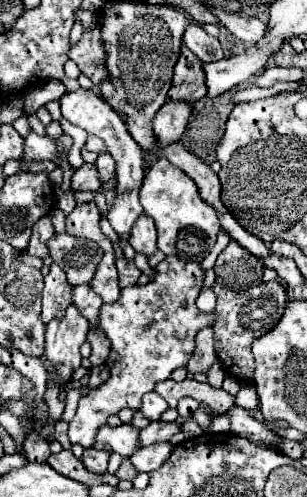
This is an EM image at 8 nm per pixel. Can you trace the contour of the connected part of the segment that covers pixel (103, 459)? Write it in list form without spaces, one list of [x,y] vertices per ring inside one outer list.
[[[95,447],[85,449],[81,461],[83,461],[85,469],[91,471],[91,473],[99,473],[99,475],[101,475],[101,473],[107,473],[109,451],[105,451],[105,449],[95,449]]]

